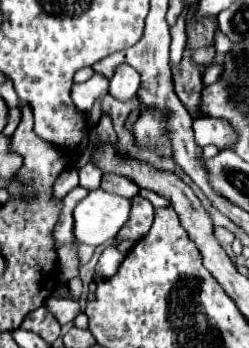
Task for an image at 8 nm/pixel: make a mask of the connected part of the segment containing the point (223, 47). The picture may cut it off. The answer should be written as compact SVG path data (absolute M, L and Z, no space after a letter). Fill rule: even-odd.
M217 31L215 33L215 49L217 49L217 53L219 55L227 55L231 51L231 47L233 47L233 43L221 31Z

